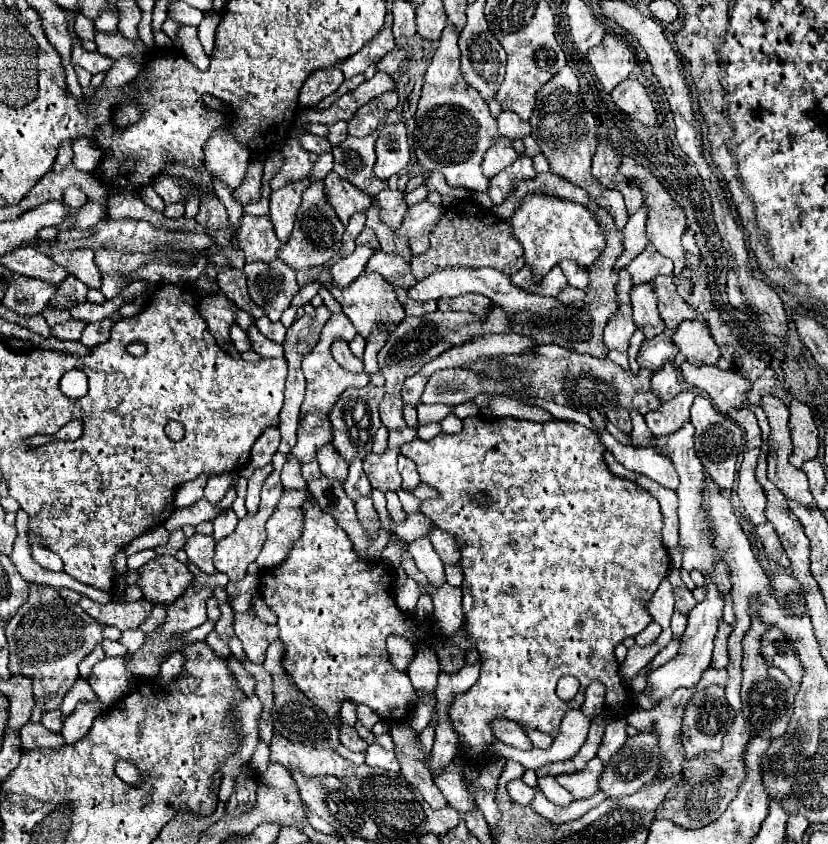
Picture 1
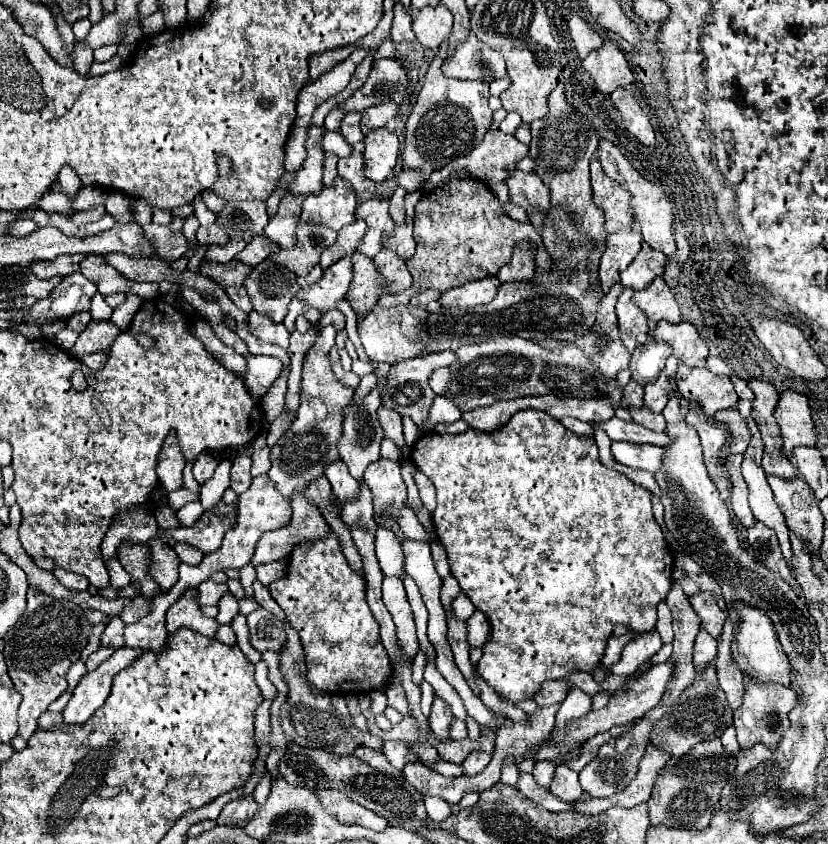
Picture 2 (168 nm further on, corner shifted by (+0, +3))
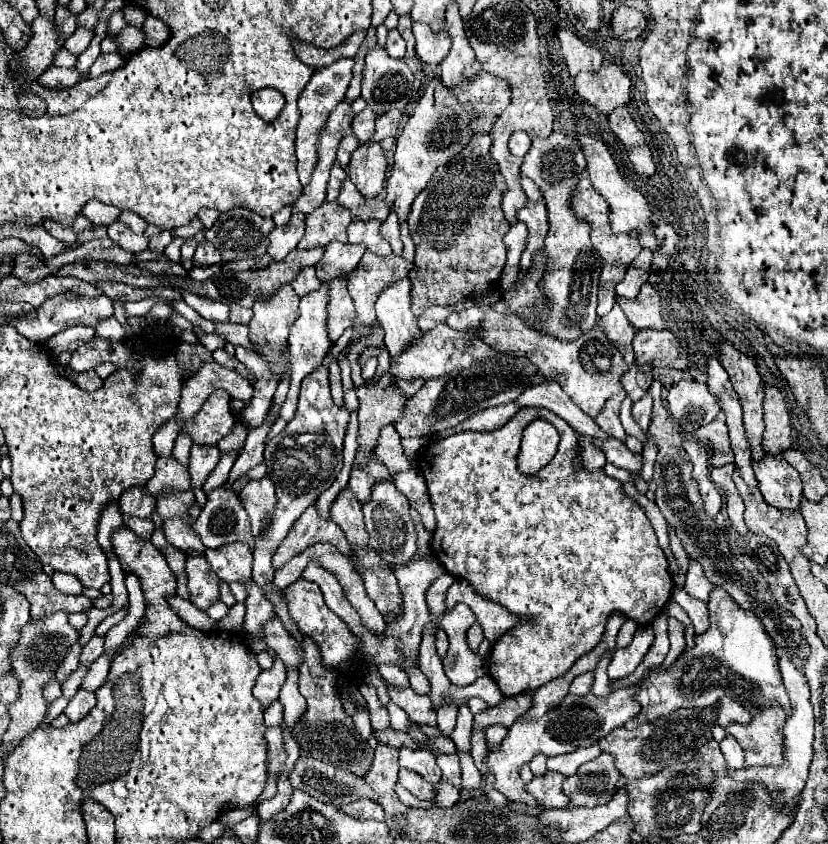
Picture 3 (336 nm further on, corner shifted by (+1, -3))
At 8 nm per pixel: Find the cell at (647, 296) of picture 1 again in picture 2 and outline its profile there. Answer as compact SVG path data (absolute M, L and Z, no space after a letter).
M623 289L621 297L617 301L617 307L615 307L621 337L623 337L623 343L627 345L629 351L643 345L653 335L653 327L649 325L649 319L645 315L645 311L635 307L631 297L633 297L633 289Z

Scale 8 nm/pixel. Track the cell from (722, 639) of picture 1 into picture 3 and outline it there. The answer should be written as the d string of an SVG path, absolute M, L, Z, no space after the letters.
M676 589L672 591L672 599L690 615L692 623L694 623L694 629L696 633L704 633L706 627L710 625L708 621L708 609L706 609L706 603L690 597L684 589Z

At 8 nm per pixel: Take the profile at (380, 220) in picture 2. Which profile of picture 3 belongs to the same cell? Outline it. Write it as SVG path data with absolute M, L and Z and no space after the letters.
M352 221L348 227L348 243L362 243L366 245L368 251L386 257L392 253L390 245L386 243L386 239L382 239L380 235L380 223L362 223L362 221Z

